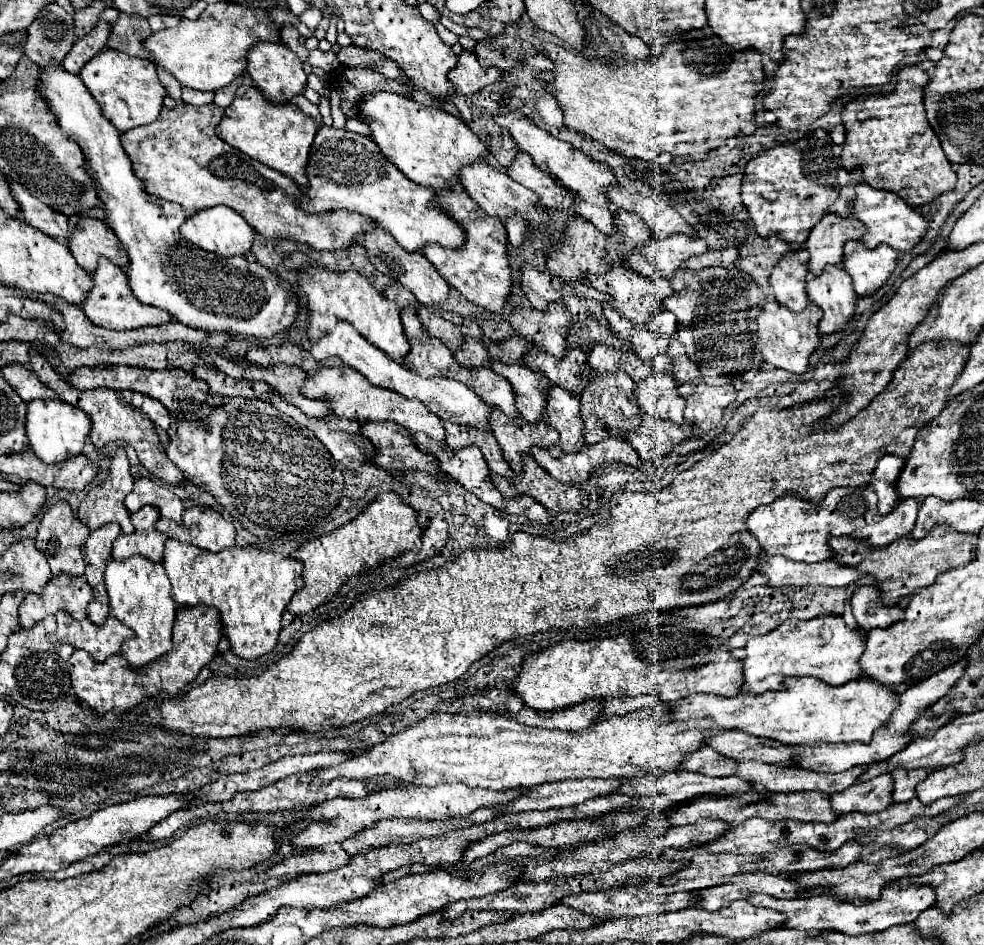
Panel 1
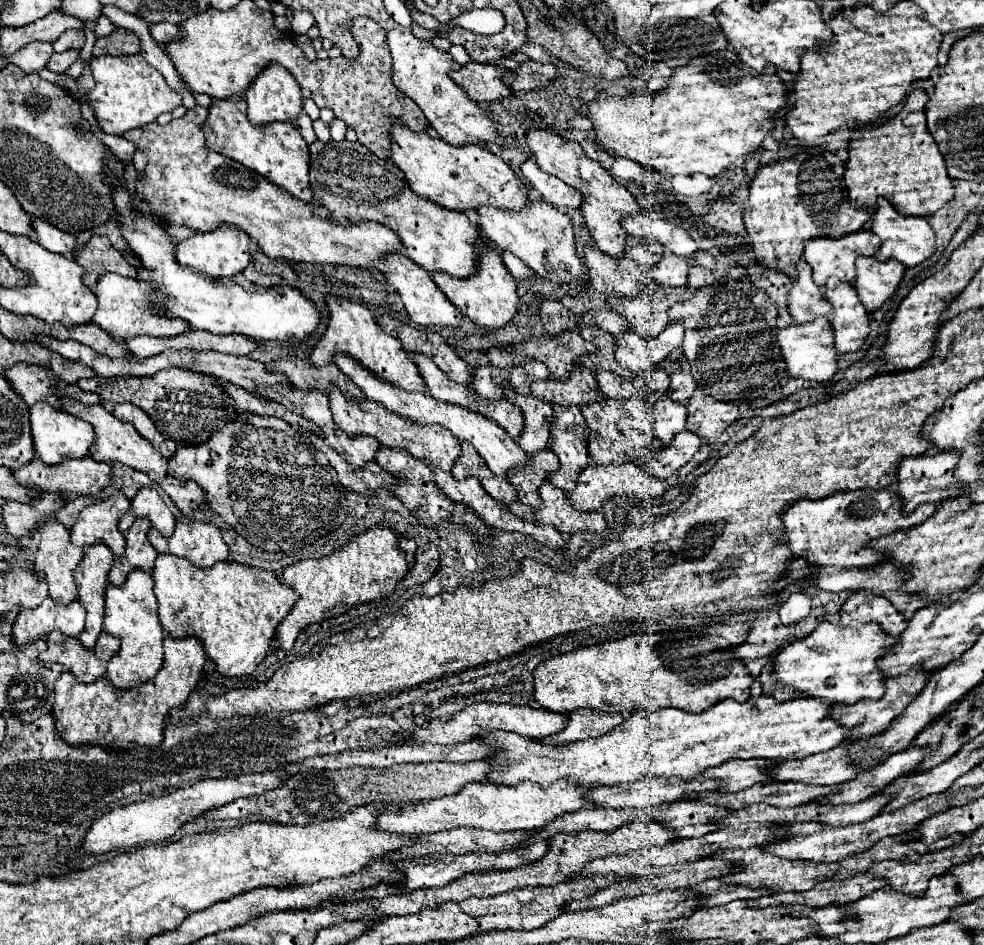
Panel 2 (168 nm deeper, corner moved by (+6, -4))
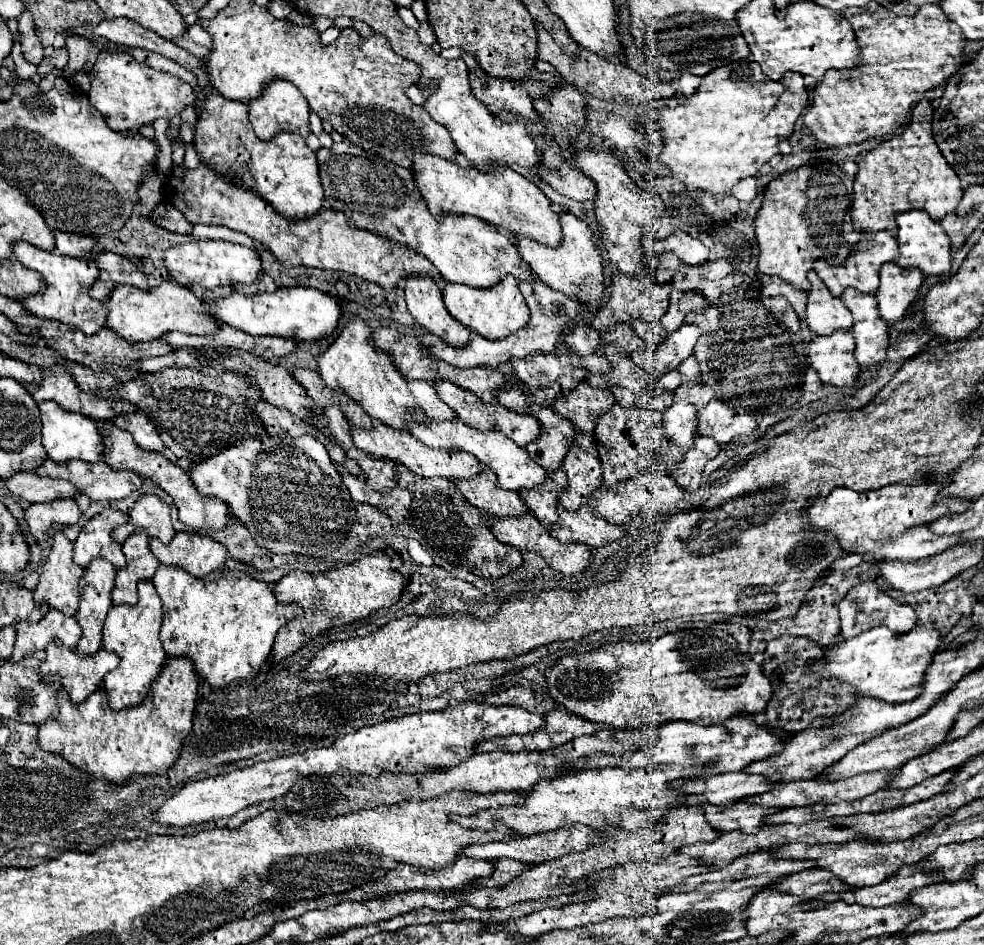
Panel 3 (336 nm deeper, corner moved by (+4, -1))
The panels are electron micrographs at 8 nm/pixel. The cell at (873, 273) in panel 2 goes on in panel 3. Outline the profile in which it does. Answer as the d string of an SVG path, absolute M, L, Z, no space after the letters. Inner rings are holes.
M883 263L879 271L879 289L875 291L877 309L887 323L899 321L907 307L917 297L917 289L923 281L919 269L899 269L897 263Z

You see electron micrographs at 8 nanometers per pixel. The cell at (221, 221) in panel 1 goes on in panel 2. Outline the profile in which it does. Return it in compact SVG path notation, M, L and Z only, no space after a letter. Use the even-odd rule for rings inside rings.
M221 226L219 230L209 232L209 234L197 232L191 238L177 244L175 258L177 258L177 262L181 262L181 266L197 268L211 278L233 278L235 274L243 272L251 262L249 236L233 226Z

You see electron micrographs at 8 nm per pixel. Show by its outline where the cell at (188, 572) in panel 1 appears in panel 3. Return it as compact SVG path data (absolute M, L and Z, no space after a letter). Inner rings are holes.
M161 563L159 569L155 571L153 585L163 601L161 643L165 653L169 657L175 655L191 657L197 673L205 677L215 689L225 687L229 681L235 679L255 677L259 673L261 663L271 653L277 629L303 613L297 603L277 603L271 583L257 581L243 571L221 569L221 571L213 571L211 575L205 575L203 579L195 579L193 575L187 575L187 571L183 571L181 567L163 567Z

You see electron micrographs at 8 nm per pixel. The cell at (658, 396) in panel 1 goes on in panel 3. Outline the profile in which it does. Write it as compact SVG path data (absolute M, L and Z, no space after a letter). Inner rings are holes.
M675 401L663 413L665 437L683 451L693 447L693 439L695 439L693 435L697 429L695 413L697 413L695 405L687 403L687 401Z

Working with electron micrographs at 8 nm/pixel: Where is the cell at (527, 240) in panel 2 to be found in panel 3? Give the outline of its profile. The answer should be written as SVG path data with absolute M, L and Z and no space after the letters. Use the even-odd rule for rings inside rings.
M561 211L559 213L559 225L563 229L563 239L559 247L547 247L545 243L535 243L533 239L523 239L523 235L513 235L515 247L523 261L535 271L535 275L547 283L551 289L565 293L567 297L589 303L589 301L601 301L605 295L605 279L603 279L603 263L601 255L595 249L593 243L593 231L587 227L587 223L573 213Z

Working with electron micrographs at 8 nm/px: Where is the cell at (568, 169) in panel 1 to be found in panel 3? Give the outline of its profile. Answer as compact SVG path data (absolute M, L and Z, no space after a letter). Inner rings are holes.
M575 149L563 155L573 167L583 169L583 173L595 181L597 197L593 201L593 209L595 209L599 231L601 231L601 243L609 259L619 267L619 271L623 271L629 277L637 277L637 279L649 277L649 269L643 263L645 249L643 249L641 239L647 235L653 235L655 239L663 239L675 229L671 225L671 217L661 209L661 199L655 193L637 187L625 173L623 163L611 153L593 151L593 149Z

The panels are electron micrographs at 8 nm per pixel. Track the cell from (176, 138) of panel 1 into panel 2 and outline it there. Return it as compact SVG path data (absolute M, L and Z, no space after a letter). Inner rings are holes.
M193 106L183 118L171 120L167 126L151 122L149 126L123 134L123 138L133 142L149 158L143 178L137 180L137 196L153 208L159 220L189 226L197 232L213 232L223 224L235 226L257 240L261 250L273 260L283 258L371 270L383 260L383 254L403 250L399 236L391 228L369 220L349 226L335 224L327 208L305 204L261 174L247 170L223 154L211 152L205 148L205 136L201 134L205 118L207 108Z

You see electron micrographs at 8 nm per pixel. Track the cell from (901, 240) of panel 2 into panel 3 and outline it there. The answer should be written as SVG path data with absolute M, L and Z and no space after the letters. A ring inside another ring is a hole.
M905 211L905 213L895 215L895 221L897 221L897 229L895 229L897 243L899 243L901 253L905 253L895 261L895 263L899 263L899 267L917 267L923 271L923 275L949 273L951 243L949 243L949 237L945 235L945 231L941 229L939 221L931 219L925 211Z

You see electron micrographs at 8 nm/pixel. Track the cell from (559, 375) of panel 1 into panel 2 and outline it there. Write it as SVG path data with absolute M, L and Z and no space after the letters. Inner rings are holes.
M577 368L567 380L537 382L531 394L553 406L585 406L591 402L601 402L603 394L597 386L595 374L587 368Z

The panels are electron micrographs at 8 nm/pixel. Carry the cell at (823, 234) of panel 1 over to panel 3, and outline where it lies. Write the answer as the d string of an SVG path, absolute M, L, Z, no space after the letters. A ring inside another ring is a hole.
M885 231L885 237L881 237L879 241L873 241L873 247L869 247L867 241L859 241L857 243L857 251L853 251L847 259L845 265L829 265L829 261L825 259L817 259L815 261L815 271L817 275L823 279L823 283L827 285L827 289L839 297L843 293L845 287L855 287L857 291L865 291L865 293L873 293L875 287L879 287L879 267L887 261L895 261L899 257L899 247L897 247L897 239L893 233Z

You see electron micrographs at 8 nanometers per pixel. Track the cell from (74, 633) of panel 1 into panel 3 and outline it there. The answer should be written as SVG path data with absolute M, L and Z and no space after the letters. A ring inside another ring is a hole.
M51 641L45 653L47 657L41 669L61 677L61 685L73 703L79 703L97 691L103 683L103 677L119 665L119 655L107 649L101 649L89 657L81 657L77 651L63 647L63 643Z

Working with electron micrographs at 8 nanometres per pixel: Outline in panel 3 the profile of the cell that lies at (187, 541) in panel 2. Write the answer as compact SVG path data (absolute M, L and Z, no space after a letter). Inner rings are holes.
M177 531L169 545L159 539L149 539L153 555L165 565L179 565L195 577L205 577L211 571L223 569L227 559L225 545L207 535Z

